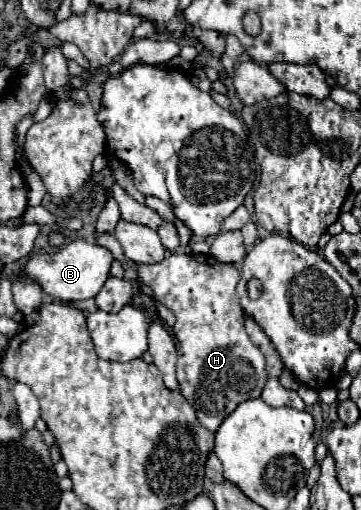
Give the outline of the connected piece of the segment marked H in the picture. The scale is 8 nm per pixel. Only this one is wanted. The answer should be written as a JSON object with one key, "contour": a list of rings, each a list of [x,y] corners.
{"contour":[[[96,233],[96,243],[106,247],[116,261],[122,263],[124,271],[136,269],[138,281],[148,285],[154,291],[156,301],[166,305],[174,315],[176,315],[176,325],[174,325],[174,335],[178,339],[180,355],[178,355],[178,365],[176,365],[176,379],[180,383],[180,393],[188,399],[188,403],[194,407],[198,421],[212,433],[218,431],[222,421],[242,403],[248,399],[260,397],[264,383],[268,379],[266,371],[266,359],[262,351],[252,343],[248,333],[244,331],[244,311],[240,307],[238,295],[236,295],[236,285],[240,281],[240,271],[234,265],[224,265],[212,259],[210,255],[194,255],[194,253],[184,253],[176,251],[168,255],[160,263],[152,265],[142,265],[134,263],[128,257],[124,257],[122,247],[114,233]]]}

